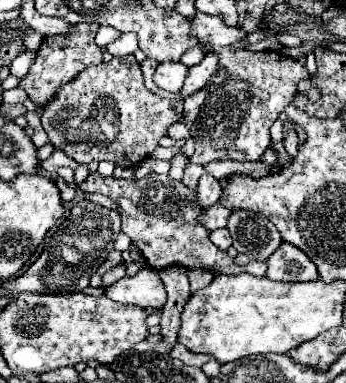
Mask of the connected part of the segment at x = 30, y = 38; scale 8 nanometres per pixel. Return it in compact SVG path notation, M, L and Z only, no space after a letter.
M27 27L27 33L23 35L23 45L25 45L29 51L37 51L39 45L41 45L41 41L43 41L43 37L37 35L31 27Z

